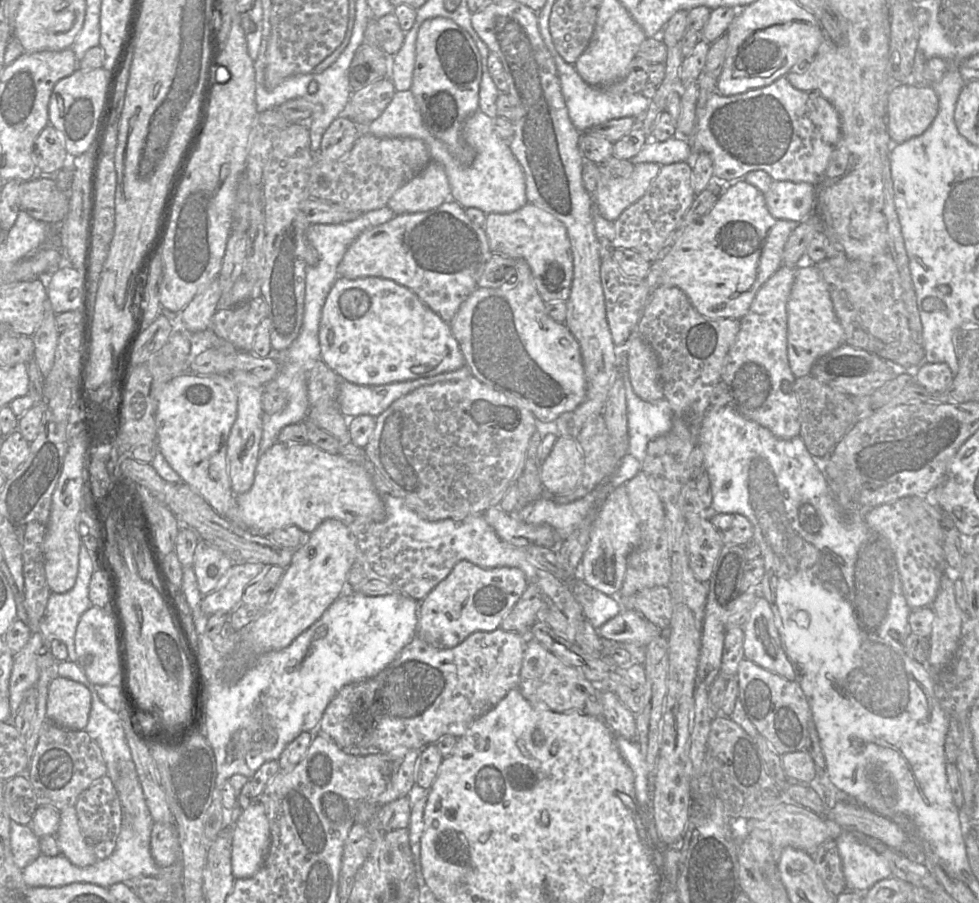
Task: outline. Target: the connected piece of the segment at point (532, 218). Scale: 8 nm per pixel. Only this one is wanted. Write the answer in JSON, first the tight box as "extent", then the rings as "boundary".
{"extent":[484,203,573,303],"boundary":[[[527,203],[517,211],[503,214],[487,214],[484,223],[490,250],[493,254],[500,254],[512,259],[524,259],[530,266],[535,286],[545,303],[566,302],[571,293],[573,280],[573,255],[566,227],[552,214]]]}

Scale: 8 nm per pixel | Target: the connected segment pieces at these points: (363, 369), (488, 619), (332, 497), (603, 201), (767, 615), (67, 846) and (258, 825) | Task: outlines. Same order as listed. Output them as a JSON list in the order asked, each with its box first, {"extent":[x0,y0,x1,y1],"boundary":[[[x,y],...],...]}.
[{"extent":[319,277,466,385],"boundary":[[[338,277],[322,308],[319,343],[321,360],[336,372],[340,379],[358,385],[385,385],[415,380],[455,371],[466,365],[450,324],[423,303],[412,290],[385,278]]]},{"extent":[416,560,528,648],"boundary":[[[467,560],[457,562],[448,576],[419,602],[416,635],[429,645],[453,648],[476,631],[492,632],[500,628],[502,619],[518,602],[528,585],[524,573],[515,567],[482,568]]]},{"extent":[236,442,385,535],"boundary":[[[276,442],[259,456],[251,488],[236,495],[242,526],[260,535],[295,525],[305,534],[332,518],[349,524],[369,524],[385,518],[384,503],[363,464],[308,444]]]},{"extent":[591,162,660,222],"boundary":[[[652,162],[634,164],[629,177],[614,177],[607,183],[598,183],[595,192],[591,194],[600,215],[615,222],[626,208],[647,192],[660,168],[660,165]]]},{"extent":[743,594,796,681],"boundary":[[[760,594],[743,631],[745,659],[786,680],[795,681],[796,674],[781,644],[773,612],[767,600]]]},{"extent":[55,807,97,867],"boundary":[[[67,807],[59,812],[60,822],[55,838],[60,855],[63,855],[78,867],[87,867],[94,864],[97,858],[84,840],[75,808]]]},{"extent":[231,801,270,879],"boundary":[[[258,801],[242,810],[234,825],[231,866],[234,879],[254,876],[262,867],[270,845],[264,806]]]}]

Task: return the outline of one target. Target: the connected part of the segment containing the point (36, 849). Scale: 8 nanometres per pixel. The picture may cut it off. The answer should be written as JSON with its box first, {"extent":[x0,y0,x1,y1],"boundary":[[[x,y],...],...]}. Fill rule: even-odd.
{"extent":[10,821,41,870],"boundary":[[[14,821],[10,823],[10,845],[15,864],[23,870],[41,855],[39,838],[36,837],[30,825],[21,825]]]}

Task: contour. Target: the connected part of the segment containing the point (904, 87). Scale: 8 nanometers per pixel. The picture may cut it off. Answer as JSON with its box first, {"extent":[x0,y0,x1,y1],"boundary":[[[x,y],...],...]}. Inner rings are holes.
{"extent":[887,82,939,144],"boundary":[[[914,82],[895,84],[888,97],[887,130],[893,144],[923,134],[939,110],[939,98],[930,85]]]}

